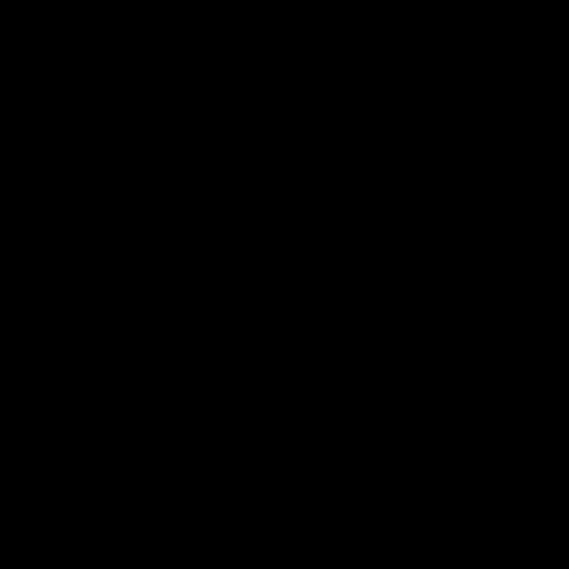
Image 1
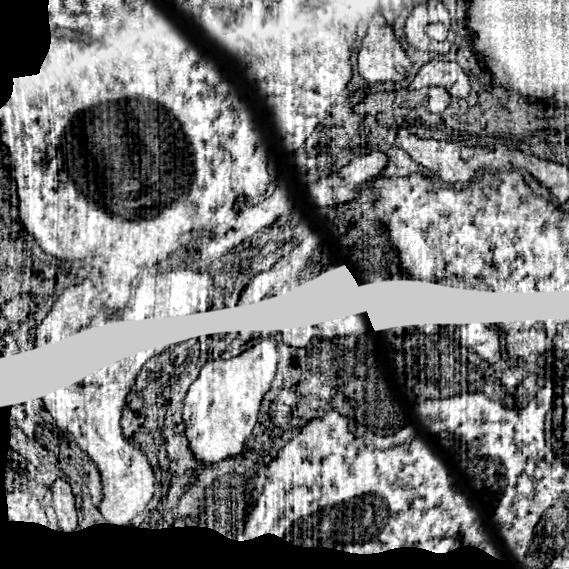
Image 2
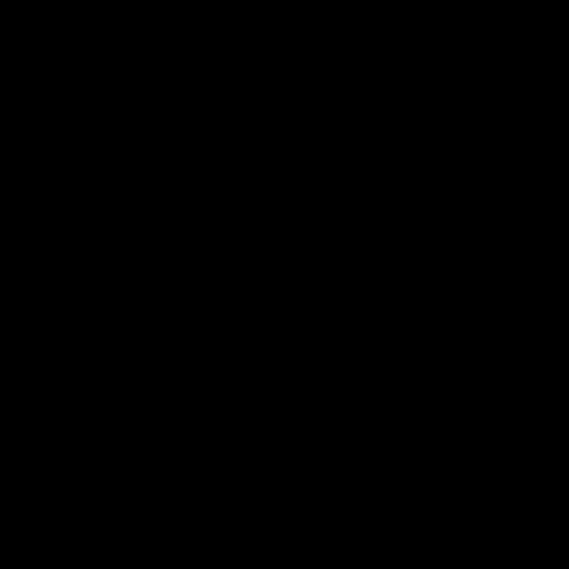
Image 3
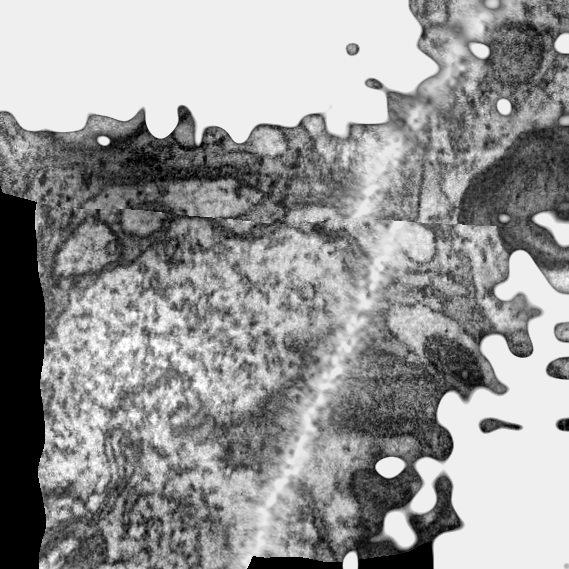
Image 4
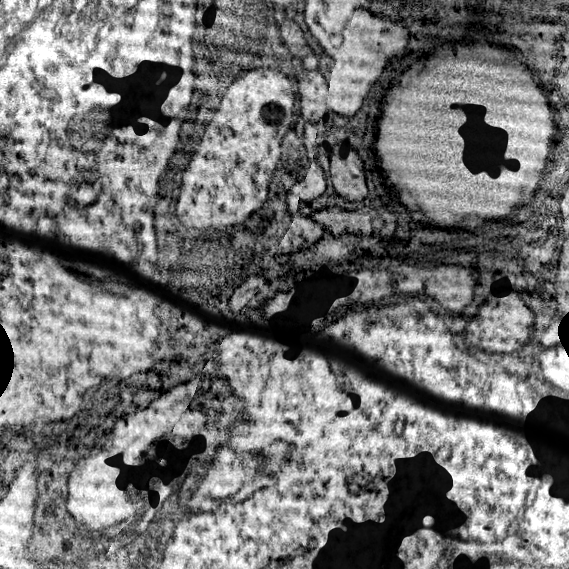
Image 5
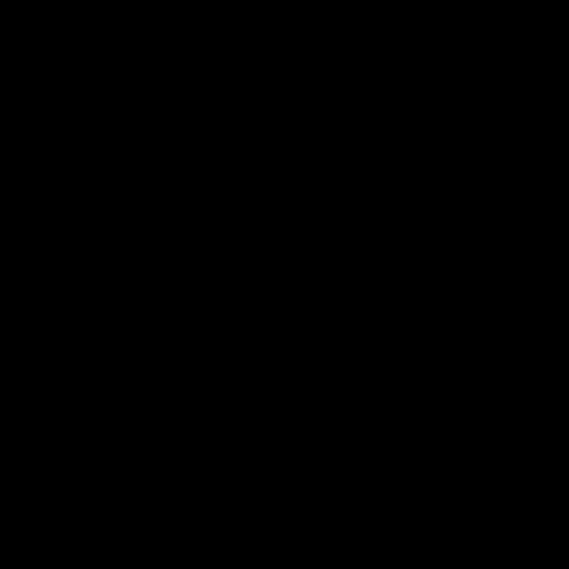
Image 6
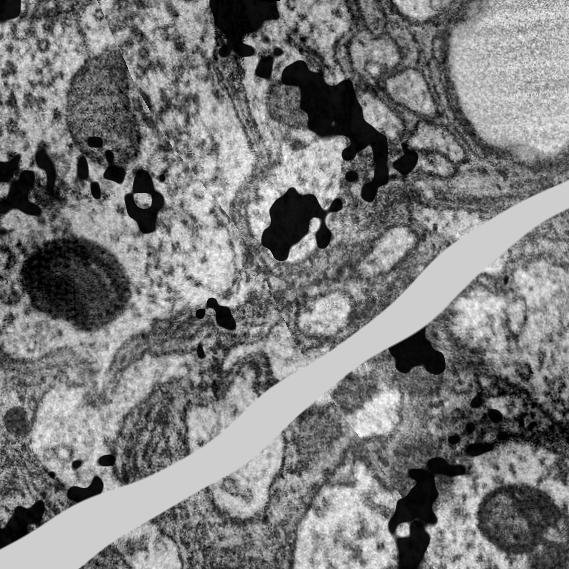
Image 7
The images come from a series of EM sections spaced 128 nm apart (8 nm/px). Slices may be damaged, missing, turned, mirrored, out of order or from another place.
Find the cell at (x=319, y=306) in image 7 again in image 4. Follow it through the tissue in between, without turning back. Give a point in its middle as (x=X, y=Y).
(x=417, y=239)

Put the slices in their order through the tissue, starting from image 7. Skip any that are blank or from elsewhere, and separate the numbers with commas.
7, 2, 4, 5

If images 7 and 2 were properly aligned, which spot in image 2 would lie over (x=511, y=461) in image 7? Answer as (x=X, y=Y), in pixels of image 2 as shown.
(x=448, y=391)

